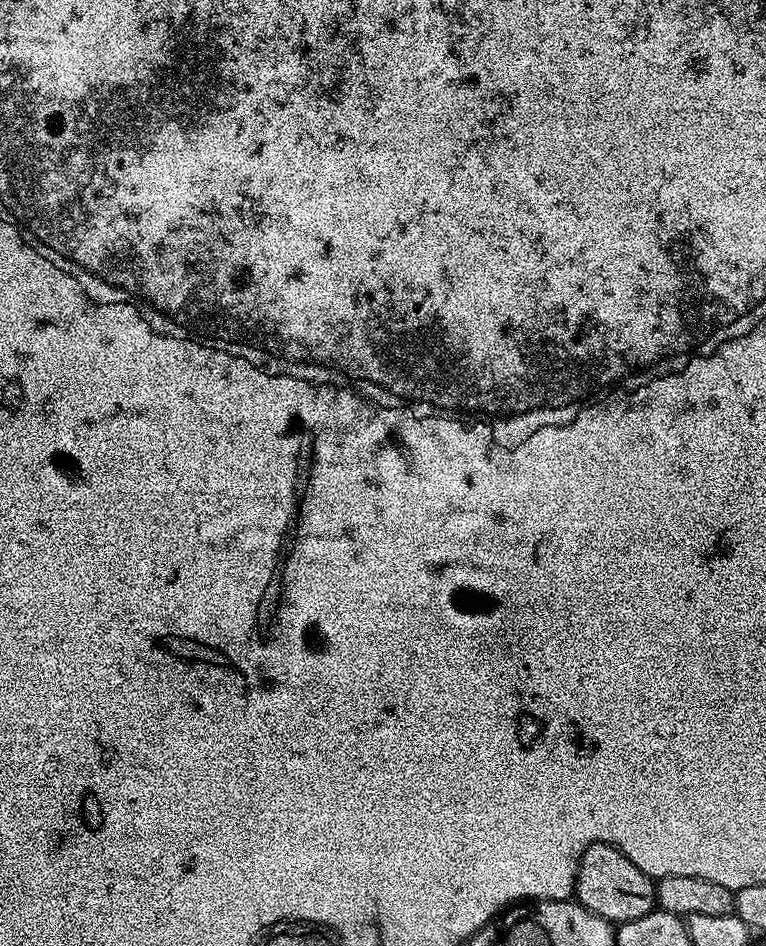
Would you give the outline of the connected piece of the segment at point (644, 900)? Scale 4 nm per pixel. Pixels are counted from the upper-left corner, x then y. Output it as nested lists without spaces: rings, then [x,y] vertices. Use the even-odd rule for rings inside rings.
[[[591,844],[580,859],[574,899],[586,910],[619,926],[654,911],[657,907],[656,880],[638,870],[619,848],[610,844]]]

